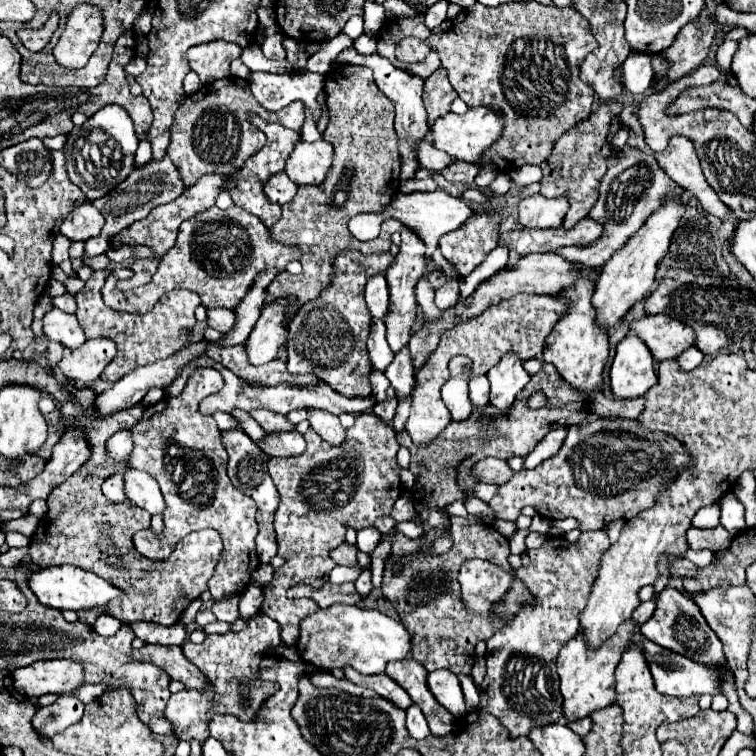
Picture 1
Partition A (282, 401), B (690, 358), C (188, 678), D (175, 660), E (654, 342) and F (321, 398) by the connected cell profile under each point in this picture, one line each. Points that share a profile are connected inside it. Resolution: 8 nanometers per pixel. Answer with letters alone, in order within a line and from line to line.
A F
B
C D
E

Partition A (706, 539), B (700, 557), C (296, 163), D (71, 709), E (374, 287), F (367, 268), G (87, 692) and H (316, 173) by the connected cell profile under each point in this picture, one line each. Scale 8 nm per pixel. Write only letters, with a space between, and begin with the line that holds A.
A
B
C H
D
E
F
G

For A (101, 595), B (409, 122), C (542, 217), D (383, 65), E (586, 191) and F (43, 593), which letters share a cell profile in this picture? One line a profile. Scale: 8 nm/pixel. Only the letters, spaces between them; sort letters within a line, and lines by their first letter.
A F
B D
C
E

